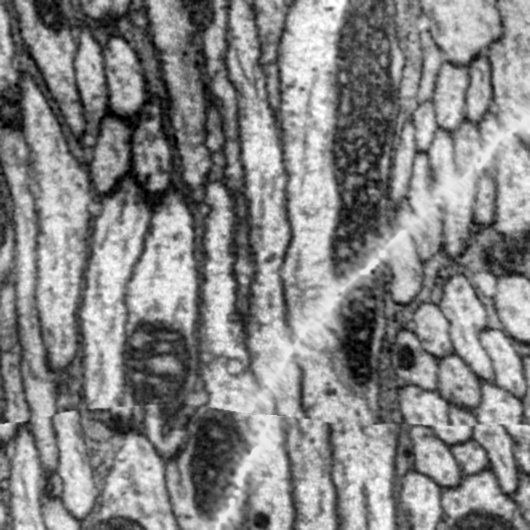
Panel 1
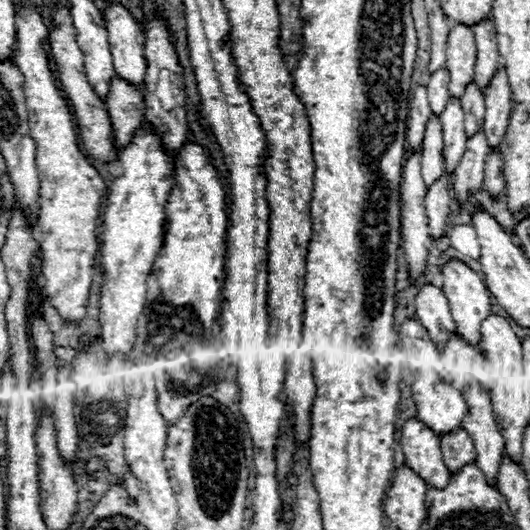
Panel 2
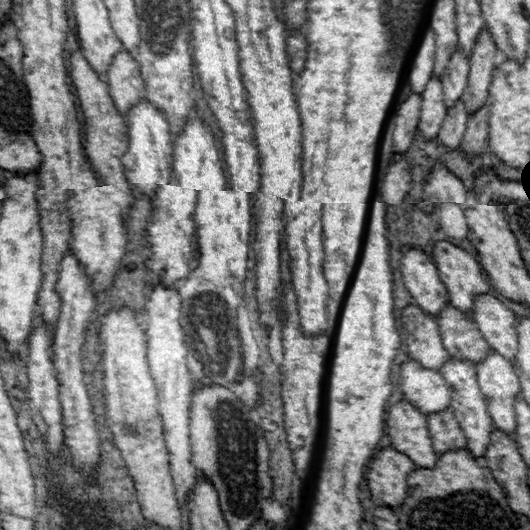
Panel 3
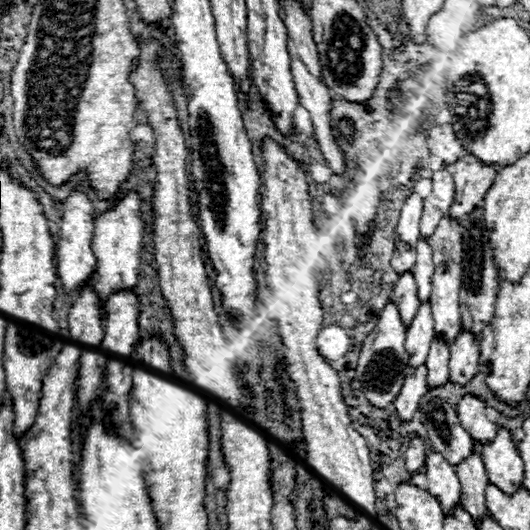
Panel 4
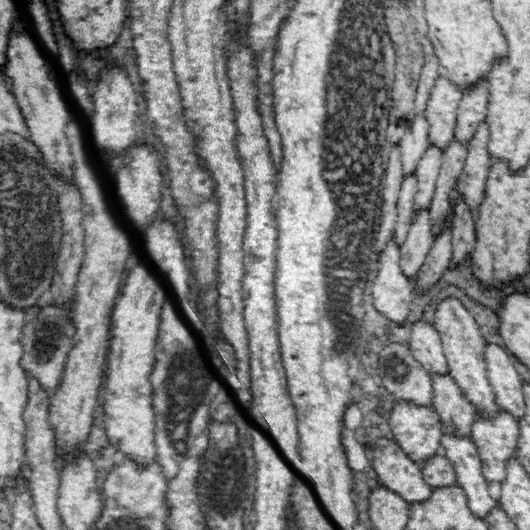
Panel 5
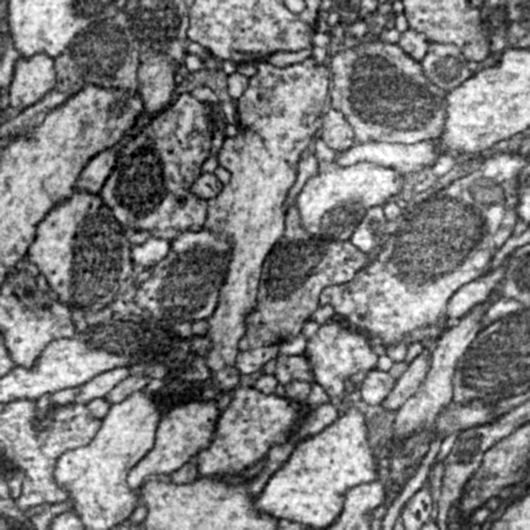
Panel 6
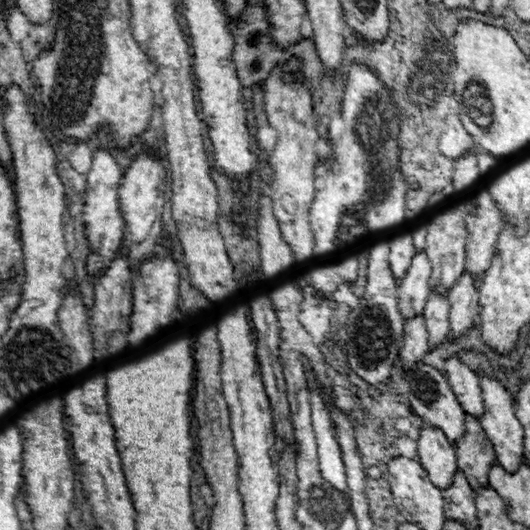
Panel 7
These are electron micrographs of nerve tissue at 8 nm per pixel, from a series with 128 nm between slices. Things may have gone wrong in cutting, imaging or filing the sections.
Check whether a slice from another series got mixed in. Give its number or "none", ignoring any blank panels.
6

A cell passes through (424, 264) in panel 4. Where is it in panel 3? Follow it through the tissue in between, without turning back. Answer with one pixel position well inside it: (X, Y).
(433, 112)

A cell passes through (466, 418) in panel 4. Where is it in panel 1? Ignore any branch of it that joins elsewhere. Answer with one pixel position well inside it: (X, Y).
(434, 329)

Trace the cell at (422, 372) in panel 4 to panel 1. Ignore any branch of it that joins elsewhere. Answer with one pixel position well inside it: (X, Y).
(408, 271)

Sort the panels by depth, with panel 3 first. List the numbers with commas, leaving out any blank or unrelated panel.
3, 2, 1, 5, 7, 4

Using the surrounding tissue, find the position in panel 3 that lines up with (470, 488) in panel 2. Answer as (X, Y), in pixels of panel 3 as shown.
(463, 485)

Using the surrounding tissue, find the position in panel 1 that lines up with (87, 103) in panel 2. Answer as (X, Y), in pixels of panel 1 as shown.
(77, 104)

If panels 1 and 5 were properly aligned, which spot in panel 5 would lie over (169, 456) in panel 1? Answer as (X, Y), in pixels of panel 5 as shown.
(180, 454)

